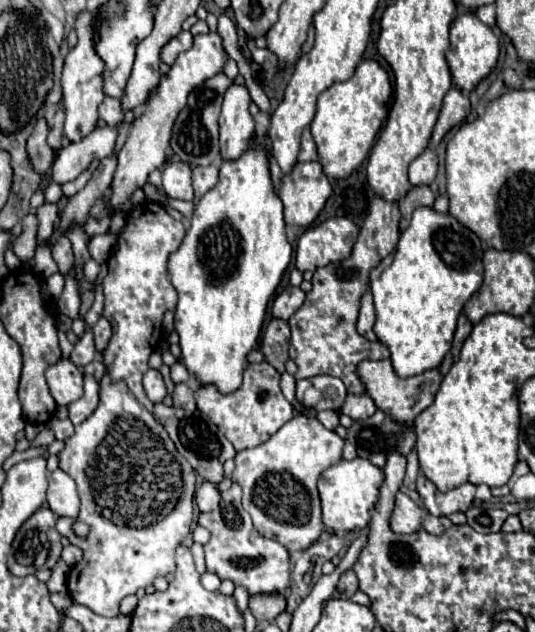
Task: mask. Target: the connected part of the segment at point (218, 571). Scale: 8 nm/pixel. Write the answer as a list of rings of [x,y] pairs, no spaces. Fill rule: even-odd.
[[[233,483],[229,491],[221,493],[219,507],[219,513],[199,513],[197,519],[197,523],[211,533],[211,539],[205,545],[207,571],[213,571],[219,579],[233,581],[235,587],[245,587],[249,595],[285,595],[291,587],[289,551],[281,543],[257,533],[249,513],[241,507],[241,487],[237,483]]]

